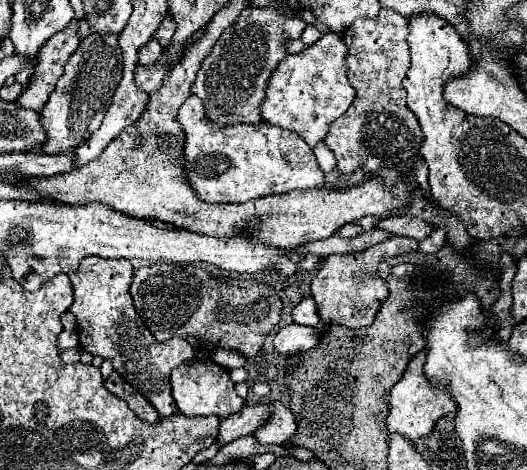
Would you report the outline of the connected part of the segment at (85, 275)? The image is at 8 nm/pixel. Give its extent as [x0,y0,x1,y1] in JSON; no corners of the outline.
[69,257,195,417]

